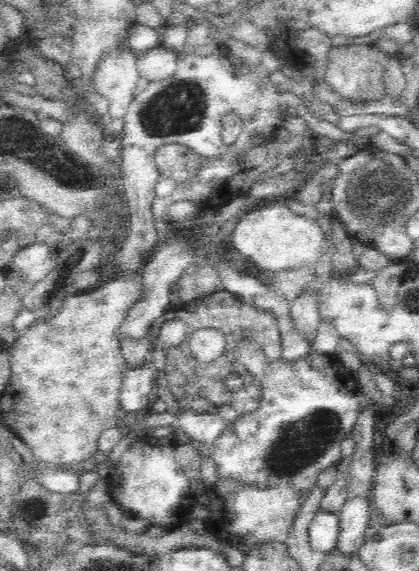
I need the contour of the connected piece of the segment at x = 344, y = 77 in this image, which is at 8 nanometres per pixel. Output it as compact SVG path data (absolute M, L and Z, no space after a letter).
M338 46L327 54L323 80L330 88L350 102L370 102L385 96L383 81L384 65L390 58L384 51L374 46Z

